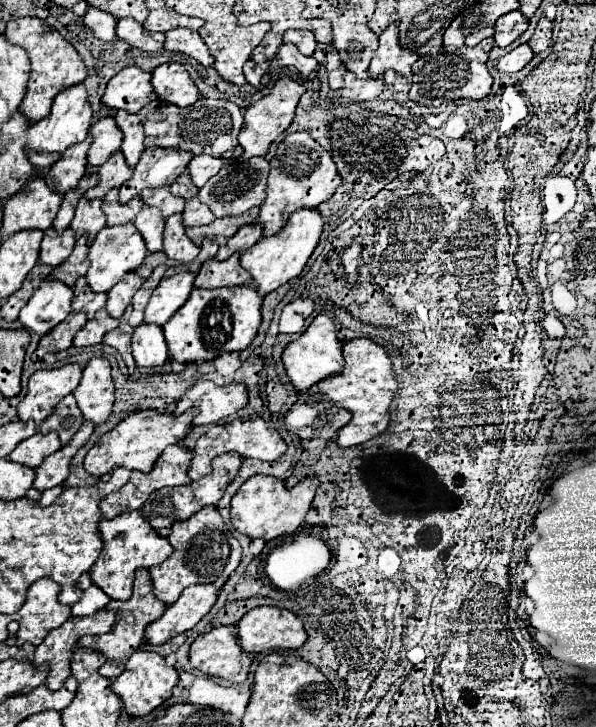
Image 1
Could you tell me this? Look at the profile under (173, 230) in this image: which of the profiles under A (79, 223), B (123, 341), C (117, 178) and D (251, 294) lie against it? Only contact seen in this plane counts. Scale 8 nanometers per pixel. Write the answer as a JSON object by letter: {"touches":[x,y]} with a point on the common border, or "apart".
{"A":"apart","B":"apart","C":"apart","D":"apart"}

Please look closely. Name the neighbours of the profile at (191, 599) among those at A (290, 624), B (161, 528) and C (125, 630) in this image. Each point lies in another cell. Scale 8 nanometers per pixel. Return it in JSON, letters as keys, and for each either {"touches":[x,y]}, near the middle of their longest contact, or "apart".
{"A":"apart","B":"apart","C":{"touches":[153,621]}}

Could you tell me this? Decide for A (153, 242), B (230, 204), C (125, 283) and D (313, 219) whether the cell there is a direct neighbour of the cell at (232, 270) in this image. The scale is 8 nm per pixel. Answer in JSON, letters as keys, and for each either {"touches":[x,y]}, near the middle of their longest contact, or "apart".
{"A":"apart","B":"apart","C":"apart","D":{"touches":[244,268]}}

